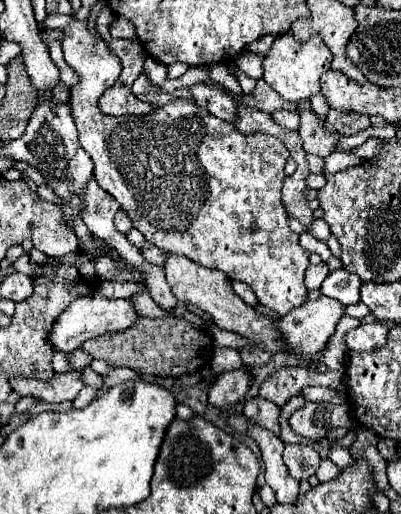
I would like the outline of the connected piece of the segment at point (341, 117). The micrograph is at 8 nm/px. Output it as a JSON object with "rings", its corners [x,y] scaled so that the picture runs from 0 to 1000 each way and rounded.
{"rings":[[[820,210],[815,237],[845,257],[845,261],[890,261],[900,253],[915,253],[925,245],[920,226],[890,222],[890,218],[850,218],[840,210]]]}

